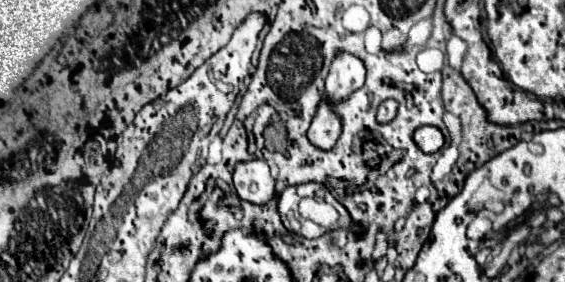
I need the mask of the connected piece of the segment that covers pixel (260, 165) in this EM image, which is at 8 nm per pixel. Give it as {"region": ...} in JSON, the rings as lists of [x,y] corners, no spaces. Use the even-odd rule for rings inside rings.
{"region":[[[265,160],[239,162],[233,172],[233,184],[239,198],[255,204],[269,202],[271,194],[275,194],[275,180],[271,178]]]}

